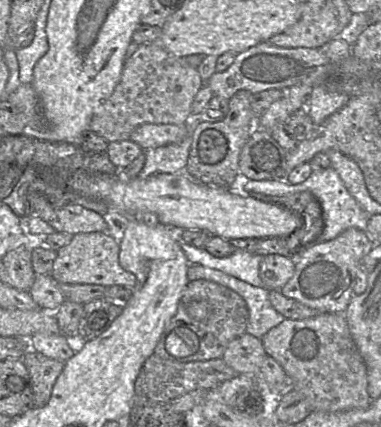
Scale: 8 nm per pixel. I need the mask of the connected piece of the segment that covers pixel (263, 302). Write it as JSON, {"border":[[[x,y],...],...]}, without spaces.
{"border":[[[189,265],[187,277],[189,282],[208,280],[239,294],[245,300],[249,311],[246,333],[258,339],[286,319],[274,309],[269,298],[270,292],[264,288],[254,287],[222,271],[202,265]]]}

